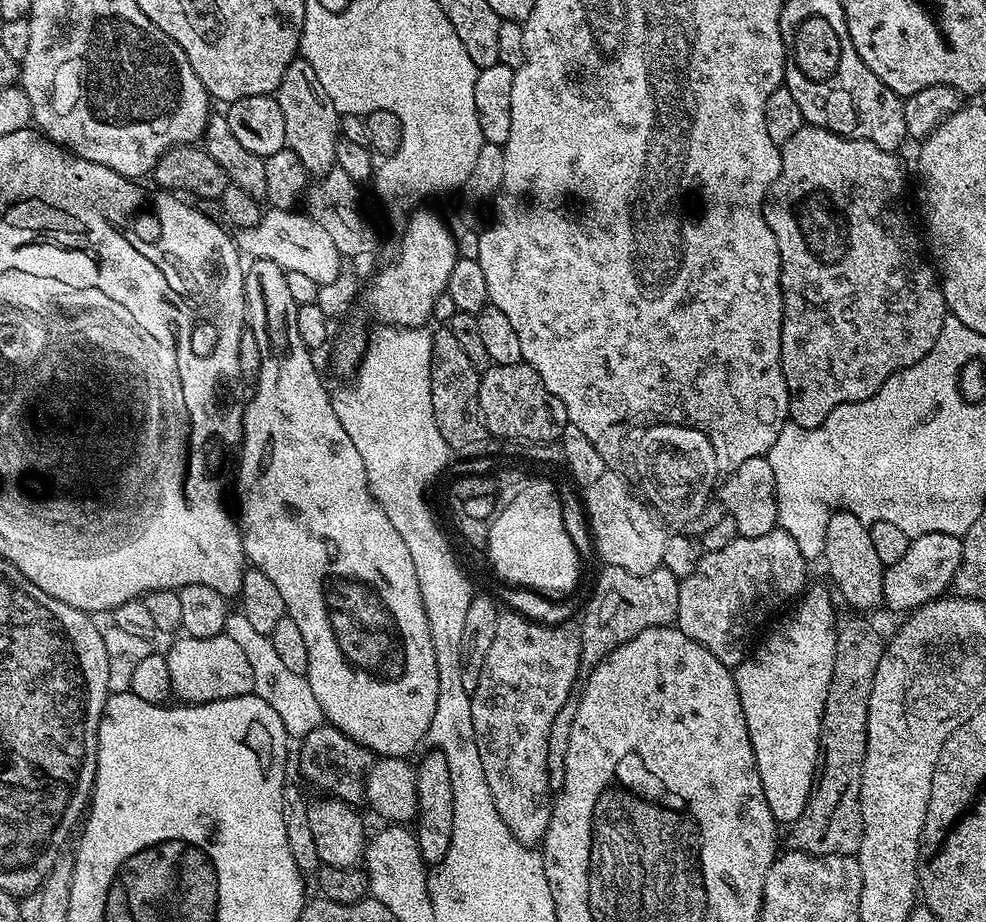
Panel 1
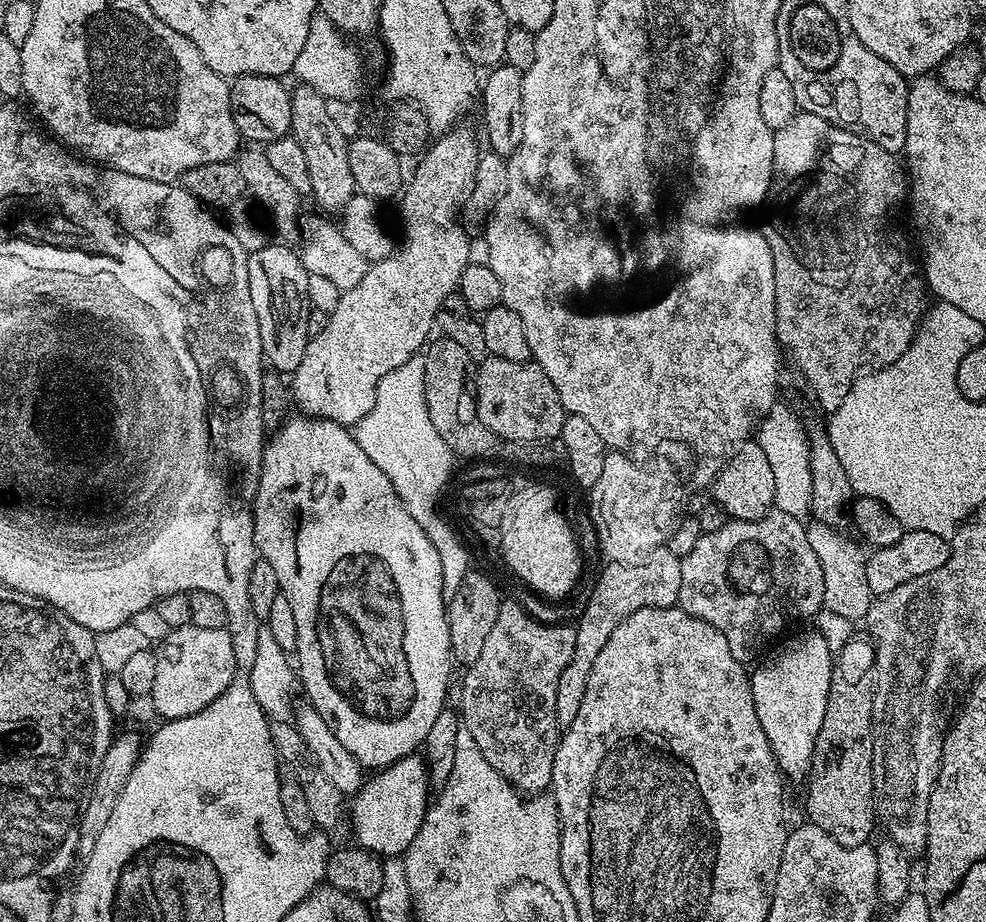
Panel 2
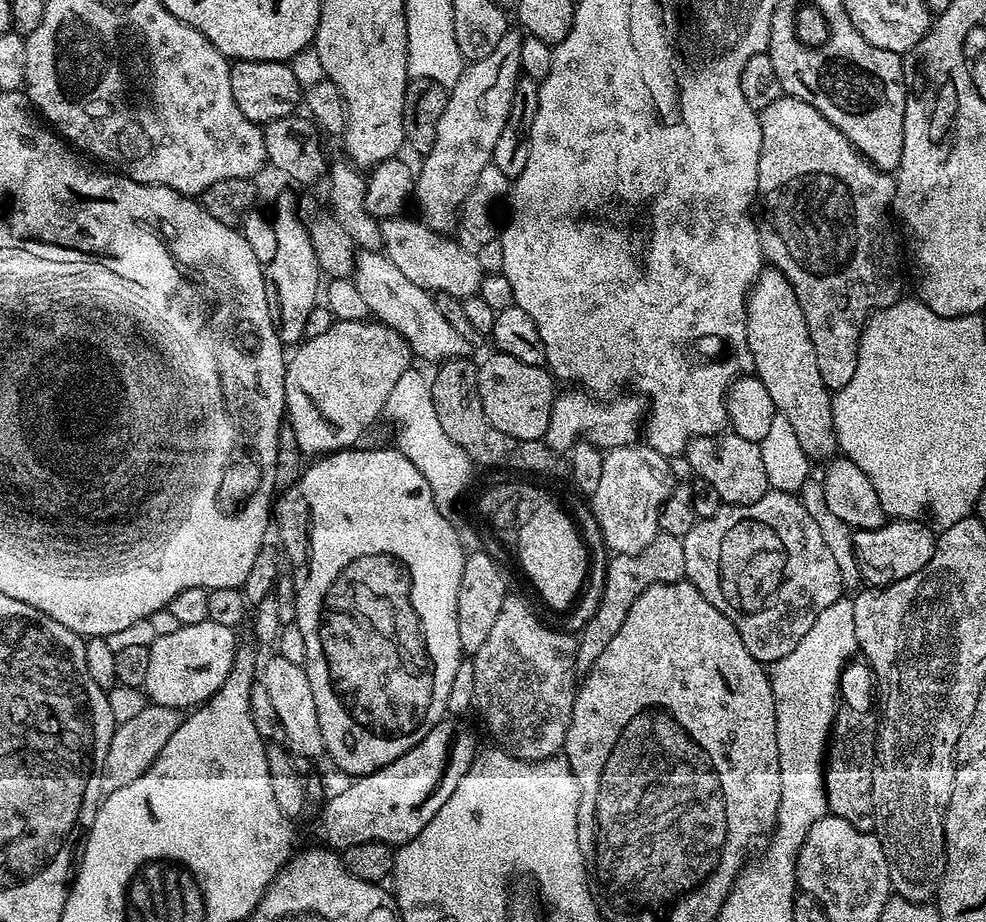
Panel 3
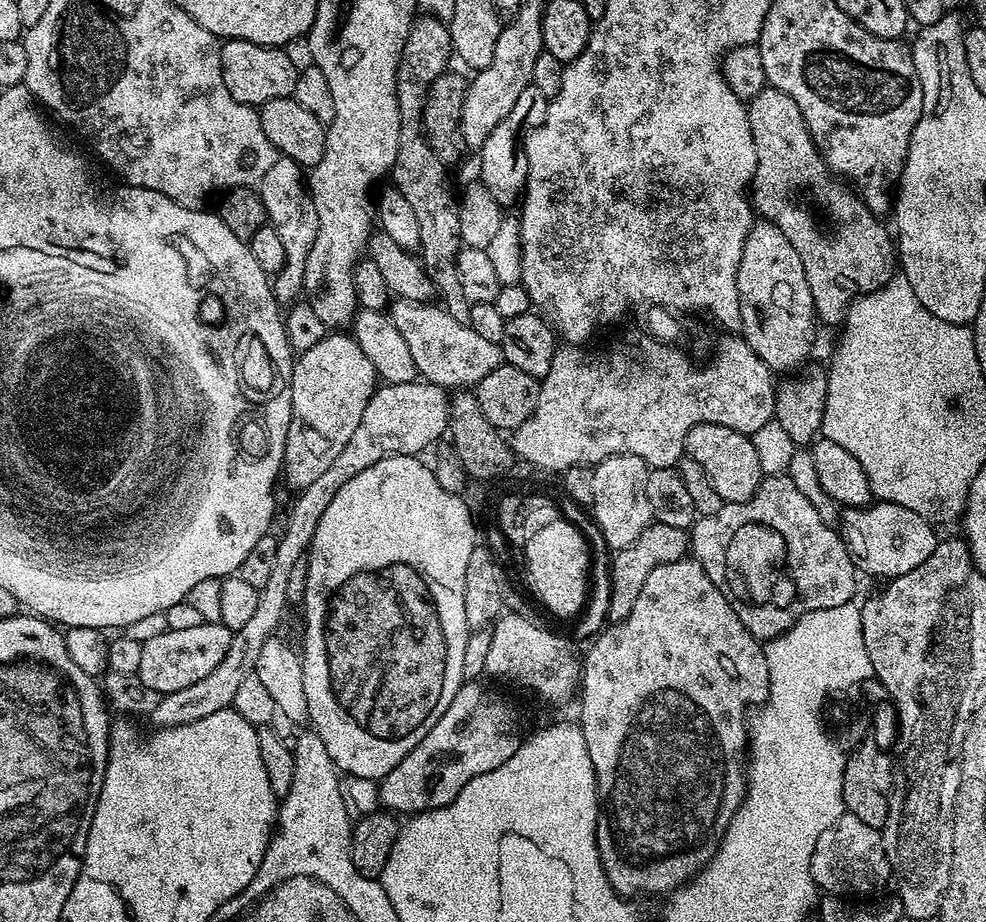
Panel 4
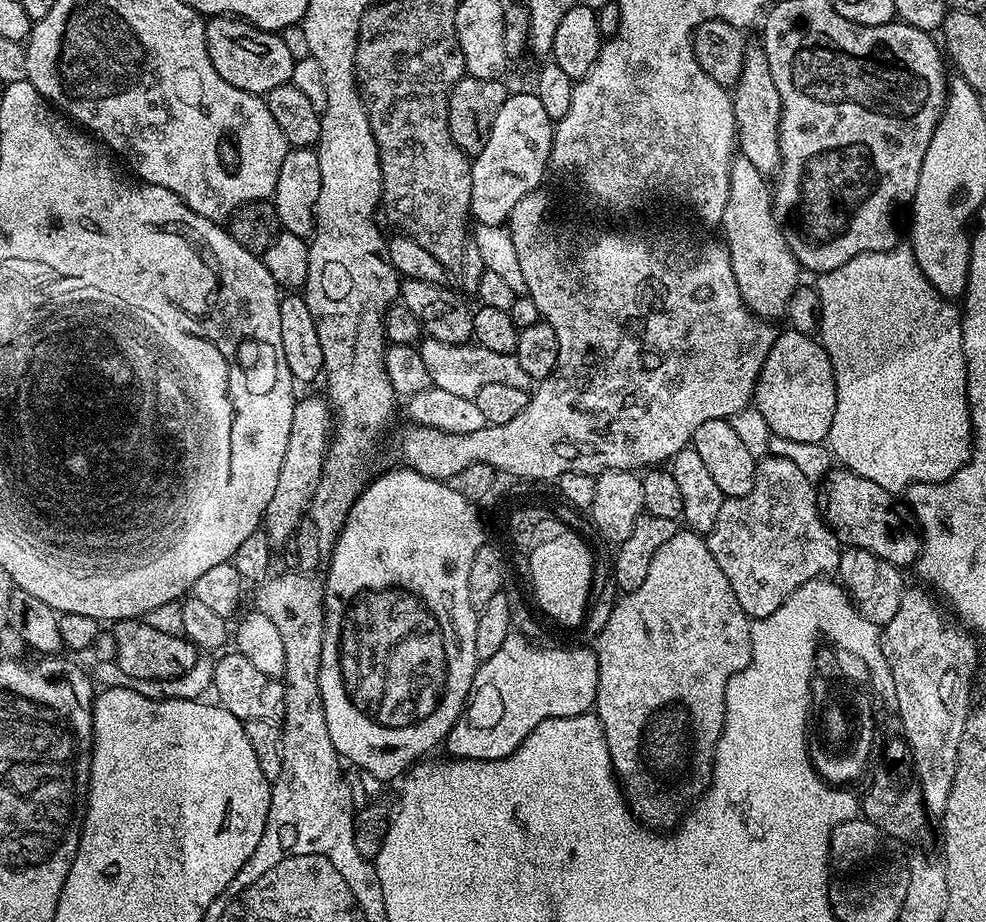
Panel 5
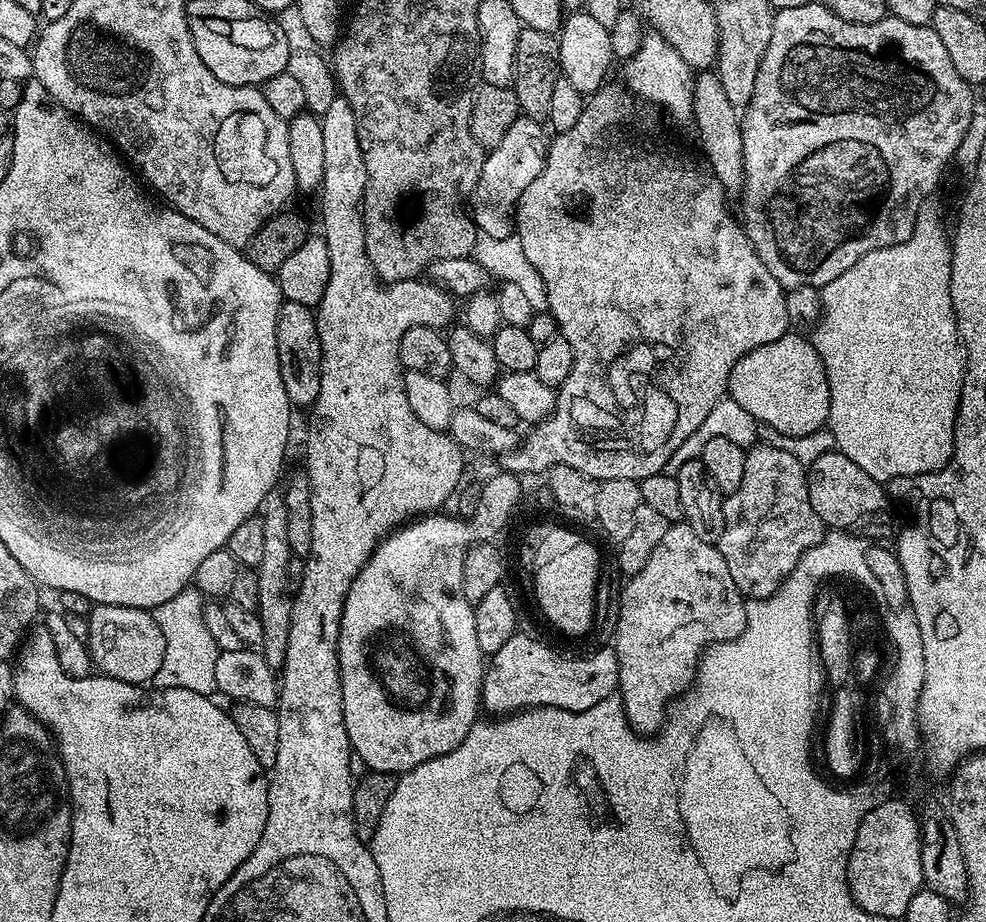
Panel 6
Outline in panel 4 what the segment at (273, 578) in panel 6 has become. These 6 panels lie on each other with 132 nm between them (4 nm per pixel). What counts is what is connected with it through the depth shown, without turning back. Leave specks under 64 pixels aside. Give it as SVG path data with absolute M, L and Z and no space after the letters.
M326 334L318 346L310 346L310 350L299 353L292 365L292 417L286 438L282 480L293 490L310 486L310 482L322 475L338 458L338 453L350 442L358 421L362 418L362 410L366 410L366 402L376 393L378 377L370 358L362 354L362 346L350 334Z

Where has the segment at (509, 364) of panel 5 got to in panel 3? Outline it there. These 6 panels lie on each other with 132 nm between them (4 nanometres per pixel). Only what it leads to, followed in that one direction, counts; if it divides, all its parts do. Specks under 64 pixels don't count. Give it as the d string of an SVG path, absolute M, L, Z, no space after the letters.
M357 251L356 266L350 277L356 285L358 294L366 302L369 313L387 328L393 328L410 346L413 357L424 360L443 362L453 358L464 358L469 355L470 346L446 318L442 318L436 305L436 297L422 286L414 286L394 262L390 262L383 251Z

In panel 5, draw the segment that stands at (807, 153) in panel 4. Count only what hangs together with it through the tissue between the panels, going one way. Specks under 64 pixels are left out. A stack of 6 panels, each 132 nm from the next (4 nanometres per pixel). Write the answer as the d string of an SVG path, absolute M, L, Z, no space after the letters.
M749 46L746 58L742 62L742 74L731 89L734 106L734 122L739 155L745 156L762 175L771 177L780 166L780 115L782 100L778 98L778 86L774 86L774 78L770 78L770 62L766 58L763 47Z

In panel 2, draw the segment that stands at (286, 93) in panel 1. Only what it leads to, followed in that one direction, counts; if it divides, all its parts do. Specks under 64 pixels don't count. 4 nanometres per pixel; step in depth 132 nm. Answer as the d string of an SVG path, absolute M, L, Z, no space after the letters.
M300 84L291 89L292 94L292 130L291 135L302 146L306 153L306 163L310 169L310 186L312 187L311 199L316 200L316 204L321 213L336 214L350 202L352 196L357 195L354 186L354 174L350 174L350 154L348 153L349 137L343 136L337 129L336 123L330 118L326 110L326 97L318 90L311 88L309 84Z

